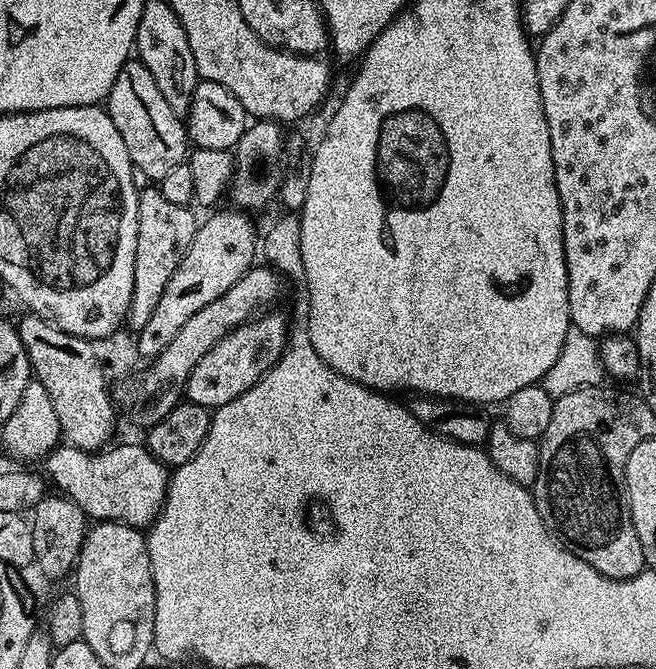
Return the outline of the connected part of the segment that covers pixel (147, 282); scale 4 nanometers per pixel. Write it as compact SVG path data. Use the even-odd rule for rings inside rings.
M141 187L138 198L138 246L134 254L134 294L132 304L128 308L126 317L127 327L139 330L150 322L150 314L158 306L166 284L178 270L184 255L188 253L190 242L194 242L194 234L198 227L198 219L191 211L191 207L170 202L166 194L160 192L159 187Z

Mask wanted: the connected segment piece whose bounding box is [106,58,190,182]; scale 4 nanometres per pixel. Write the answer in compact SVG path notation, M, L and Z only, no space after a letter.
M139 58L128 59L122 70L118 70L118 78L114 78L114 86L106 101L106 111L114 126L118 126L118 134L122 134L122 142L126 142L133 169L141 177L149 176L152 179L149 181L158 182L166 178L174 166L187 161L190 141L185 121L176 115L170 102L162 98L158 82L154 82L150 70L146 70Z

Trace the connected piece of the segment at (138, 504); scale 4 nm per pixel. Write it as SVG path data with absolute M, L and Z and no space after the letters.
M143 443L120 444L99 452L57 446L44 457L42 468L47 479L51 483L53 480L60 487L57 489L75 502L89 521L117 520L131 528L147 530L164 509L170 472Z

